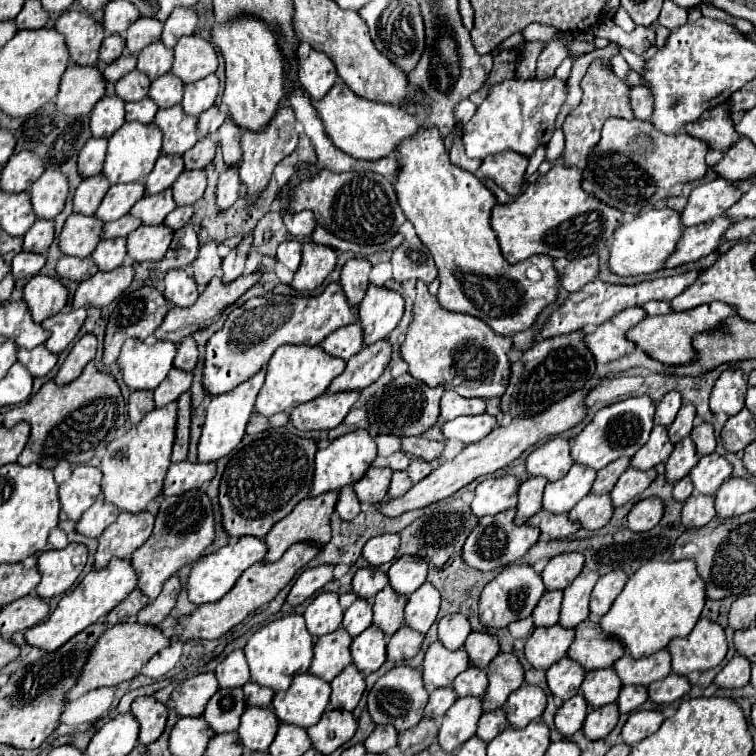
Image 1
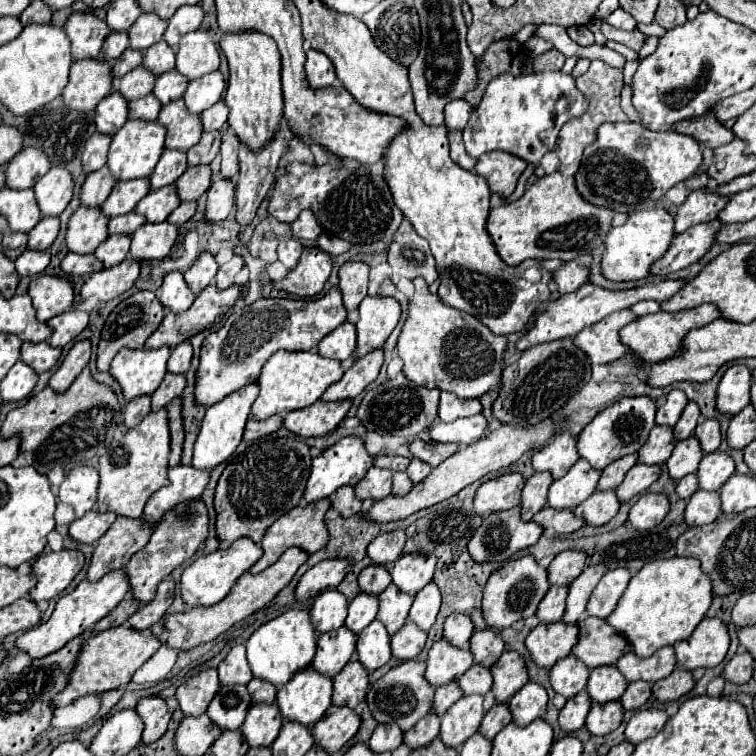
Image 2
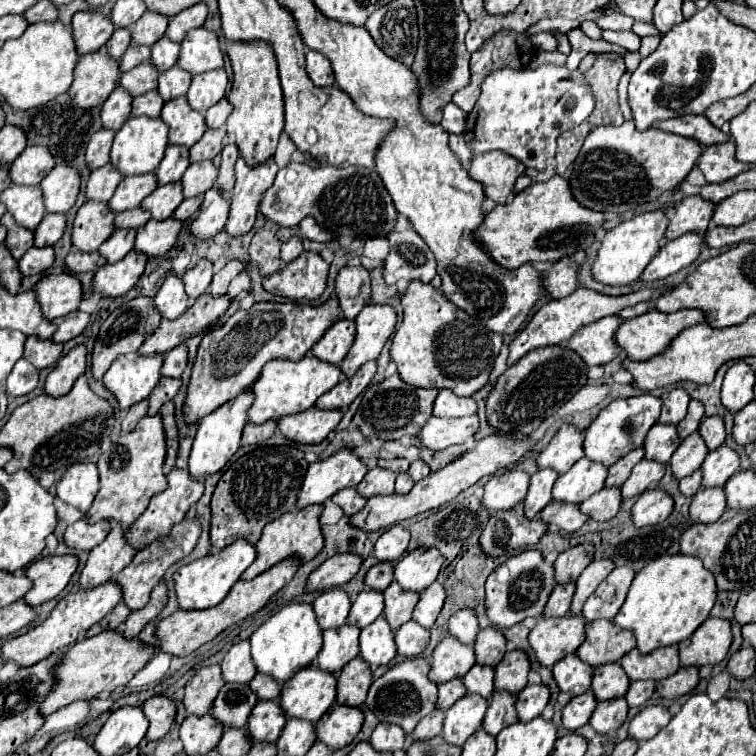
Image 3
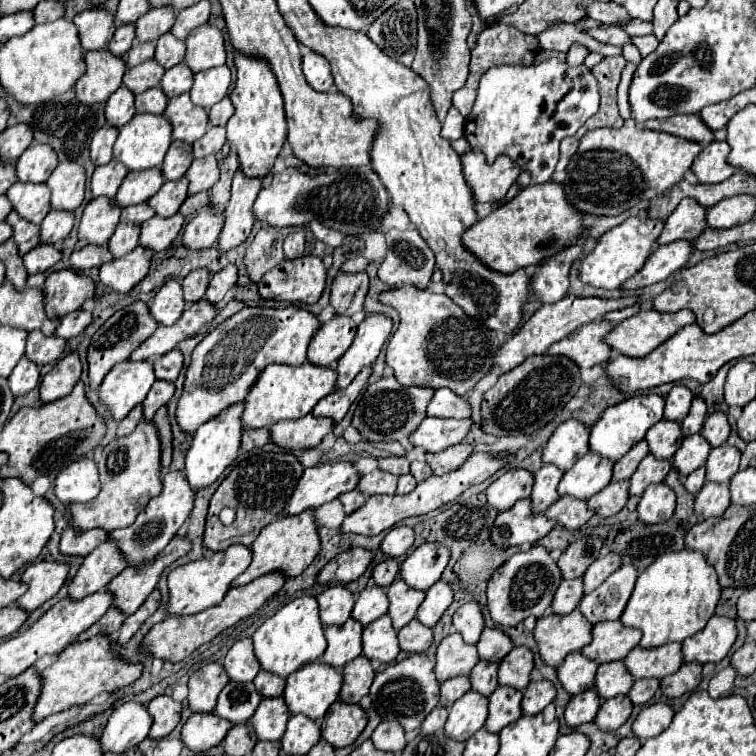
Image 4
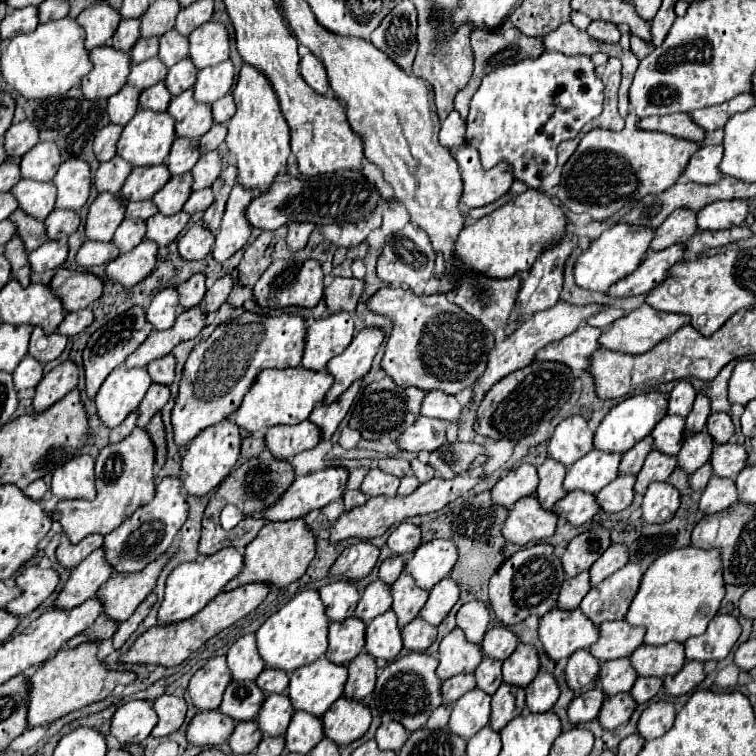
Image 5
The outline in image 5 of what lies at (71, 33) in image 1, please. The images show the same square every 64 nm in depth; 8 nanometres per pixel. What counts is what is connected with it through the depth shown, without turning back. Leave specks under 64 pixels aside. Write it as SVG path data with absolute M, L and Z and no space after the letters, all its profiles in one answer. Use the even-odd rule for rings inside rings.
M100 2L92 4L76 18L76 22L86 30L86 48L88 50L106 46L110 38L114 36L120 20L122 18L118 10L110 8L108 4L100 4Z

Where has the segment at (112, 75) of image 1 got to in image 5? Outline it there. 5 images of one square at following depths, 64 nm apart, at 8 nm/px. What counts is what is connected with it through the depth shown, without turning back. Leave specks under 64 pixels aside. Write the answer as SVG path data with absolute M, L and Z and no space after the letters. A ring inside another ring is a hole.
M140 38L134 48L130 50L130 58L132 64L140 64L152 56L156 56L158 52L158 38Z

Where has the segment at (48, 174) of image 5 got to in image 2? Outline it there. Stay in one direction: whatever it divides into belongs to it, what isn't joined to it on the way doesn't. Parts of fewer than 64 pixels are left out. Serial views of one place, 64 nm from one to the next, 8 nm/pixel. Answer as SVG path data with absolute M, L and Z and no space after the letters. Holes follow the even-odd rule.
M38 148L20 150L6 166L6 186L8 188L32 188L36 180L40 180L50 170L48 158Z

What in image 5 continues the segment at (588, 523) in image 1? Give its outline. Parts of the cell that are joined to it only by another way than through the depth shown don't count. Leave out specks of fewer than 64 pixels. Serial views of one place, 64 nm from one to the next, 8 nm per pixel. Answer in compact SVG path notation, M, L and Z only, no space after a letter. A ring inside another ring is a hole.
M618 476L608 486L604 486L596 494L596 504L600 506L600 510L612 514L628 508L634 498L634 492L632 492L634 480L636 480L634 476Z

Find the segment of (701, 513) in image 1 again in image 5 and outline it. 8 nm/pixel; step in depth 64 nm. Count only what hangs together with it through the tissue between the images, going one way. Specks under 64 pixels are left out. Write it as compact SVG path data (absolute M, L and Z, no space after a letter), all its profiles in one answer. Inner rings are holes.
M712 476L708 486L702 492L698 508L700 508L700 512L704 512L708 516L708 514L718 514L718 512L726 510L734 502L736 502L734 480L732 478L720 480L720 478Z

